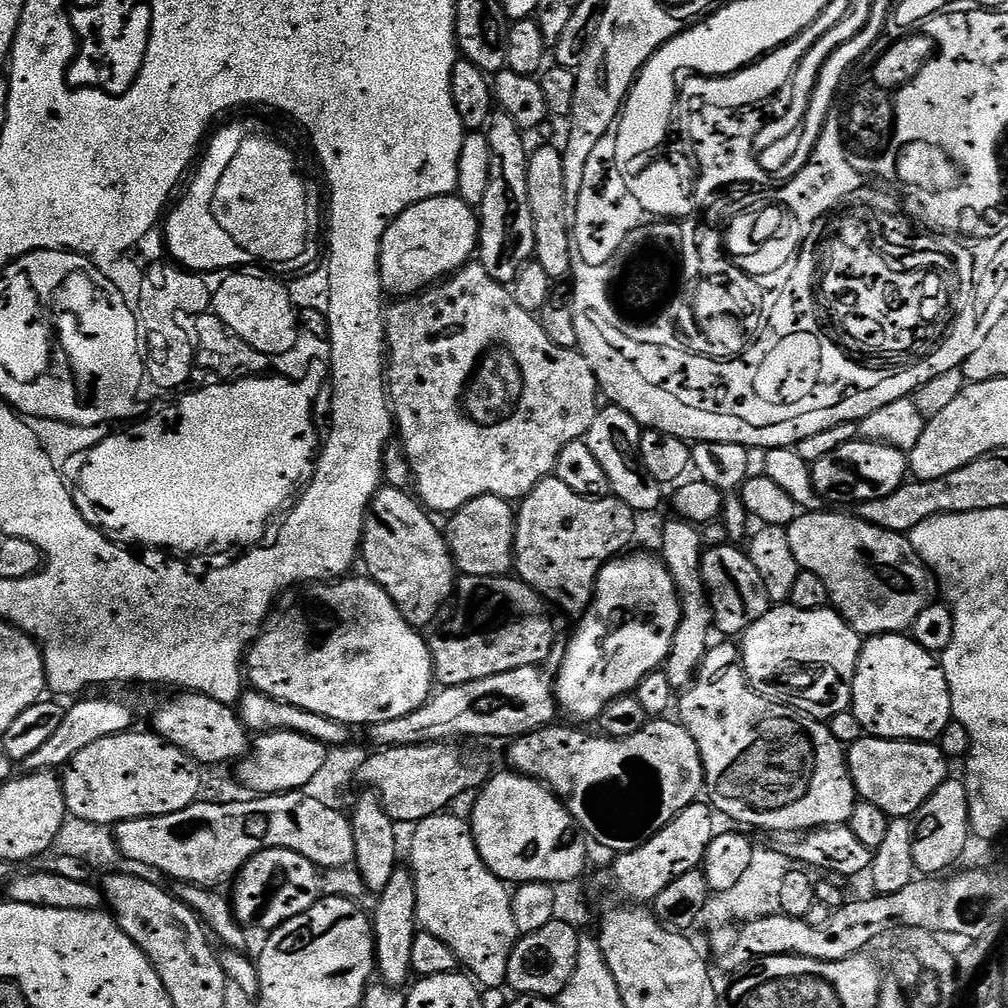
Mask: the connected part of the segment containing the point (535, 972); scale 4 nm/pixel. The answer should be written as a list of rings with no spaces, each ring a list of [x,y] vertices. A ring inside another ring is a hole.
[[[551,920],[546,926],[542,926],[542,930],[523,933],[510,954],[507,987],[521,996],[558,998],[562,990],[566,990],[566,982],[570,982],[574,974],[580,938],[577,925],[558,920]]]

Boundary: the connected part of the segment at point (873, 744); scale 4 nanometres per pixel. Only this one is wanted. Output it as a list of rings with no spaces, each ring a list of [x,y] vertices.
[[[867,734],[861,737],[861,740],[854,741],[852,745],[849,743],[846,748],[848,772],[852,775],[852,784],[860,800],[878,806],[878,810],[882,810],[889,818],[915,817],[916,811],[926,803],[930,794],[934,794],[934,790],[938,790],[938,786],[942,786],[942,782],[949,779],[950,760],[939,743],[923,740],[883,740]]]

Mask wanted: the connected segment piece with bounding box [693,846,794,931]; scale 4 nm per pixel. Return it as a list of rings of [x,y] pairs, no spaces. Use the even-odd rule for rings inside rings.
[[[774,846],[768,848],[755,847],[751,854],[749,868],[742,874],[741,881],[732,889],[711,895],[702,906],[693,924],[693,929],[706,930],[719,920],[724,922],[748,923],[758,918],[777,915],[781,908],[781,891],[783,879],[792,870],[794,862],[782,854]]]

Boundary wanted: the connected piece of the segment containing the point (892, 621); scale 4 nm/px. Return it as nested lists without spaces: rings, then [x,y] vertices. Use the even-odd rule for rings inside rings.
[[[804,510],[797,515],[796,519],[788,525],[787,531],[790,542],[790,549],[793,551],[794,558],[797,560],[797,566],[800,570],[809,572],[810,574],[818,574],[818,578],[822,578],[822,583],[825,584],[828,591],[828,599],[831,607],[835,608],[857,632],[861,634],[879,634],[882,632],[898,632],[901,634],[907,633],[911,629],[913,622],[918,618],[918,614],[922,614],[922,610],[930,602],[928,596],[928,580],[930,584],[930,573],[924,567],[920,560],[919,554],[912,549],[912,541],[907,535],[899,532],[887,532],[878,526],[874,526],[870,522],[860,519],[855,514],[849,514],[844,510],[832,510],[836,512],[824,512],[825,510]]]

